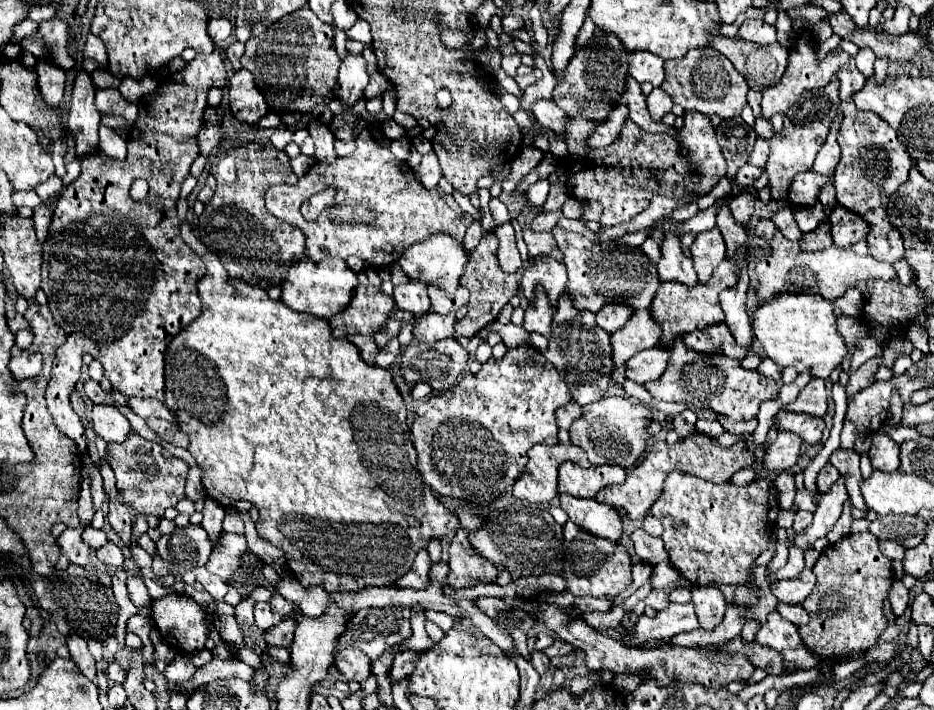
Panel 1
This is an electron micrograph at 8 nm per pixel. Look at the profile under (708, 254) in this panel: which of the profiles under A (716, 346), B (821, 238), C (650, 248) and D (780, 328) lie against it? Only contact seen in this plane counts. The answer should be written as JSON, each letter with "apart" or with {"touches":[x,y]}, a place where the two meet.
{"A":"apart","B":"apart","C":"apart","D":"apart"}

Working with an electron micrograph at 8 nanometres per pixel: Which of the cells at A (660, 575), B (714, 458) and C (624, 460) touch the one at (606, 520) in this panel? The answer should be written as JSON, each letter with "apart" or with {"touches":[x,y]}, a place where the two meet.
{"A":"apart","B":{"touches":[605,504]},"C":"apart"}

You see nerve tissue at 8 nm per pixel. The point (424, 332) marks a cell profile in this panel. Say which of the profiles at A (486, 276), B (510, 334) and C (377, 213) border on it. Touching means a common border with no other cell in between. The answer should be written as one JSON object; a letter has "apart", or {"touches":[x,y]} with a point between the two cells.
{"A":{"touches":[454,329]},"B":"apart","C":"apart"}

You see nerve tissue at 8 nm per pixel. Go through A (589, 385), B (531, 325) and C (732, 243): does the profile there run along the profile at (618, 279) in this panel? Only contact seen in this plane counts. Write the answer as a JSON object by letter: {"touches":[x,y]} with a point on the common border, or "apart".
{"A":{"touches":[576,307]},"B":"apart","C":"apart"}

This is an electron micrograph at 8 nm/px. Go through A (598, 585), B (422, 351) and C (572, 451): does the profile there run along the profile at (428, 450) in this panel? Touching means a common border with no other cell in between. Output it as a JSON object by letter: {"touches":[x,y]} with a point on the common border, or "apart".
{"A":"apart","B":{"touches":[452,384]},"C":{"touches":[527,460]}}

